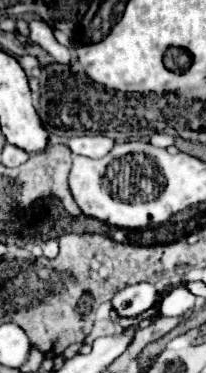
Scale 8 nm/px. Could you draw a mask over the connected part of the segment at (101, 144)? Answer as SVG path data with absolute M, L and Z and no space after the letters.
M77 136L77 138L71 138L67 146L73 154L101 158L115 146L115 142L105 136Z

